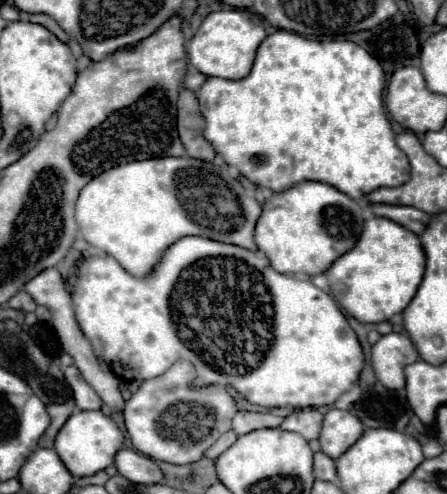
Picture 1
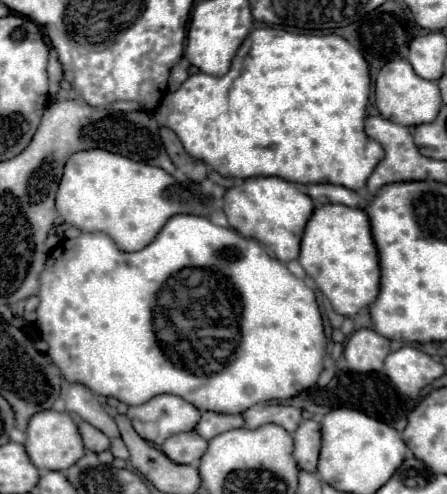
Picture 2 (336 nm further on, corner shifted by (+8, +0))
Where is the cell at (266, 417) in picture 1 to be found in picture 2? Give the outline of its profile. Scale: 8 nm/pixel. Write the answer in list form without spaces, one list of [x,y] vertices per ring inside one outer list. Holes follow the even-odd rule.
[[[202,412],[202,420],[194,428],[196,434],[204,436],[206,440],[244,426],[244,416],[242,414],[218,414],[218,412]]]

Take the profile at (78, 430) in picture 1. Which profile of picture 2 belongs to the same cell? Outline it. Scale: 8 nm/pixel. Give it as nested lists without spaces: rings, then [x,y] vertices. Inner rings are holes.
[[[56,410],[38,412],[30,420],[26,436],[28,436],[28,440],[24,444],[26,452],[28,452],[30,460],[34,462],[34,466],[38,470],[68,470],[86,452],[82,436],[80,436],[80,430],[78,430],[78,424],[66,412],[56,412]]]

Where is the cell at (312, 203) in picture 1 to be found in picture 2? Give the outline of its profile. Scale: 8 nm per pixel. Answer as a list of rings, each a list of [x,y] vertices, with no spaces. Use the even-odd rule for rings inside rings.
[[[260,176],[248,178],[242,186],[230,188],[224,200],[224,212],[236,232],[246,238],[254,238],[262,246],[270,248],[280,262],[290,262],[298,258],[304,226],[316,208],[304,188],[276,176]]]

